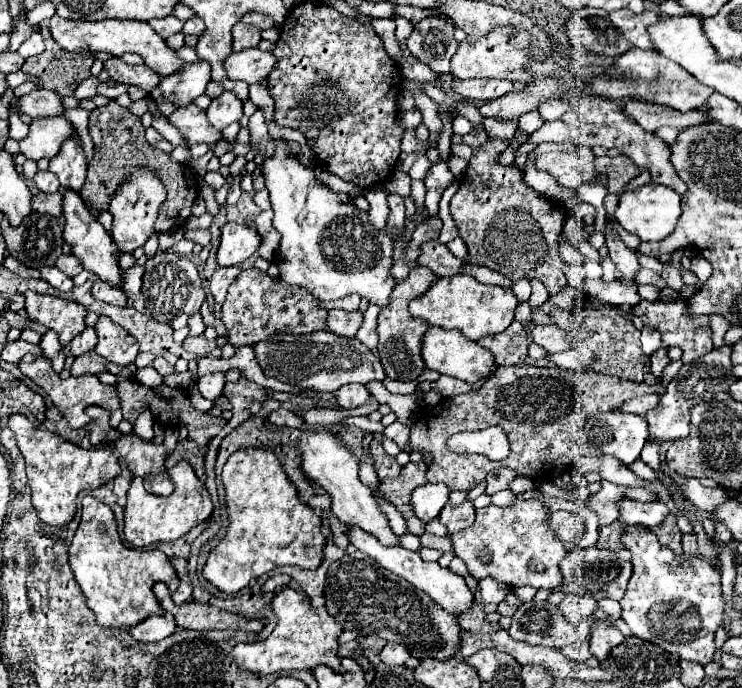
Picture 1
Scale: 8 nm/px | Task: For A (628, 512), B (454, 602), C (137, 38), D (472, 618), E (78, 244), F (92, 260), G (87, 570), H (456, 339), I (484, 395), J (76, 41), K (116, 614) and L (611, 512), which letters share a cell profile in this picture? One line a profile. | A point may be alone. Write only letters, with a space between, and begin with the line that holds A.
A
B
C J
D
E F
G K
H
I
L

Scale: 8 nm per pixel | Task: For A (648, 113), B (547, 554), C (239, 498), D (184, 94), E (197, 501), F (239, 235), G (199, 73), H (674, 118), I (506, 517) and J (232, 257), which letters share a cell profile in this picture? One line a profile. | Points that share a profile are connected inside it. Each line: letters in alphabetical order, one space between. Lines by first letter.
A H
B I
C
D G
E
F J

